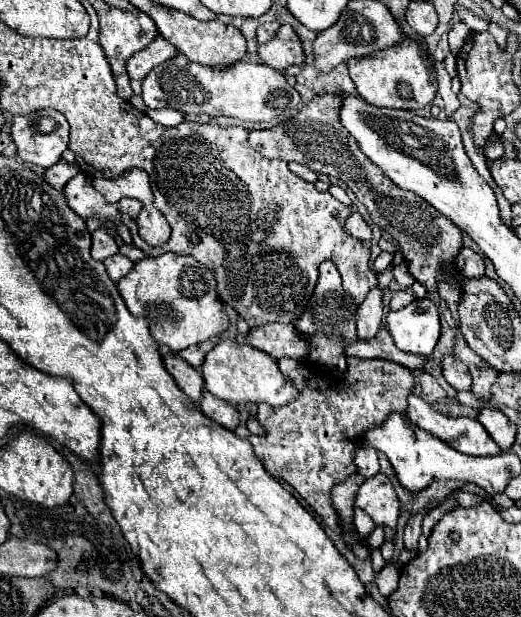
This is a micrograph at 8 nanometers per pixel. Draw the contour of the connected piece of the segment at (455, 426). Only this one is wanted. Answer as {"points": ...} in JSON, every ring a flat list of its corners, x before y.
{"points":[[409,393,409,397,407,397,407,417,411,419,411,423,415,423,417,427,433,433,435,437,439,437,441,441,445,441,449,447,457,449,459,453,479,455,479,457,501,453,497,443,491,439,491,435,485,431,485,427,477,419,469,419,469,417,455,417,453,419,453,417,447,417,443,413,437,413,435,409,431,409,431,405,427,401,423,401,415,393]]}

